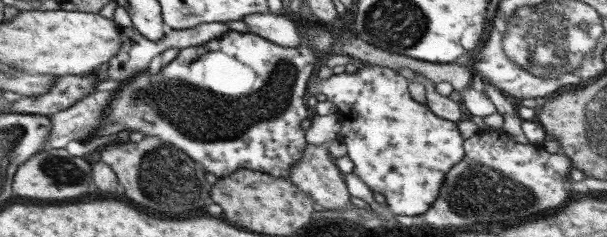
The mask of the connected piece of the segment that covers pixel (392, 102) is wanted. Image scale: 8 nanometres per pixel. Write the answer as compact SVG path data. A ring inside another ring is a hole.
M363 66L355 73L332 74L319 80L311 76L306 85L307 96L317 93L325 95L337 108L340 123L338 139L346 147L346 155L353 163L352 172L367 185L385 197L384 206L397 215L417 217L425 213L439 193L444 175L463 159L463 138L456 122L433 115L425 103L415 102L407 90L408 80L388 67Z

